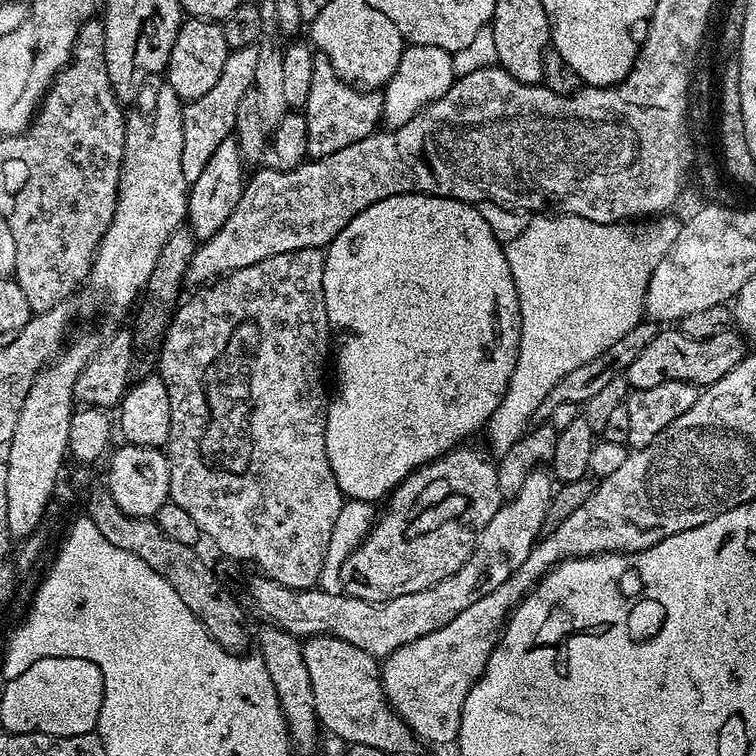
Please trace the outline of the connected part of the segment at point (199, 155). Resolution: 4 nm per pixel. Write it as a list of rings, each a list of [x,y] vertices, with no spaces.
[[[255,44],[242,46],[229,51],[226,66],[222,66],[222,75],[213,88],[206,90],[202,98],[190,100],[184,104],[182,118],[182,174],[188,181],[202,174],[202,166],[210,162],[210,154],[218,150],[219,144],[233,135],[238,114],[238,102],[254,88],[254,66],[258,66],[258,47]]]

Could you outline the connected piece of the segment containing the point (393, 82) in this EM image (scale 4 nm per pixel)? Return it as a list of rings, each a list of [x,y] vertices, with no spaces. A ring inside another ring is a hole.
[[[408,44],[402,54],[402,62],[398,62],[398,70],[389,78],[382,89],[384,97],[384,115],[382,124],[385,129],[391,130],[398,126],[406,126],[414,114],[430,106],[438,98],[442,98],[450,90],[450,86],[458,78],[454,70],[452,53],[442,50],[438,46],[422,46]]]

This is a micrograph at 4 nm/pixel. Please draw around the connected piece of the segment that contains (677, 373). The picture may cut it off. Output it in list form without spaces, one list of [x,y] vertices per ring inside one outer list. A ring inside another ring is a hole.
[[[679,330],[672,332],[657,331],[650,342],[634,362],[630,362],[626,379],[629,389],[650,390],[650,386],[662,386],[662,382],[686,382],[697,386],[707,386],[718,382],[746,355],[746,341],[739,331],[725,330],[710,338],[686,338]]]

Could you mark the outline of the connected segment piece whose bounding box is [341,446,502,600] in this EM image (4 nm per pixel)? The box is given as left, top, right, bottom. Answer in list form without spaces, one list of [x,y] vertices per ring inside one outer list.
[[[468,447],[454,448],[440,459],[416,468],[391,492],[386,500],[388,513],[375,521],[371,532],[346,558],[341,568],[343,595],[359,600],[402,598],[402,594],[426,590],[442,582],[442,578],[450,578],[450,574],[462,570],[466,558],[474,554],[478,534],[486,530],[486,522],[498,514],[502,503],[496,464],[487,451],[479,452],[476,448]]]

